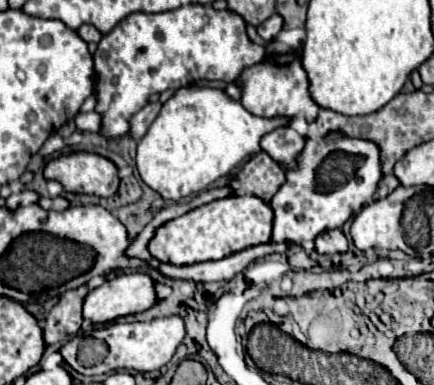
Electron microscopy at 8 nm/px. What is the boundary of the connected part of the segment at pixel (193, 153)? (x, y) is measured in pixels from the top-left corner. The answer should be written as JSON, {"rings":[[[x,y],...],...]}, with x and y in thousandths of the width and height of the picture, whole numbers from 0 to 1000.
{"rings":[[[424,226],[378,268],[369,299],[323,361],[313,403],[318,449],[327,470],[378,517],[410,522],[470,496],[571,403],[594,397],[599,356],[664,319],[664,304],[604,309],[571,294],[558,268],[530,257],[512,231]]]}

